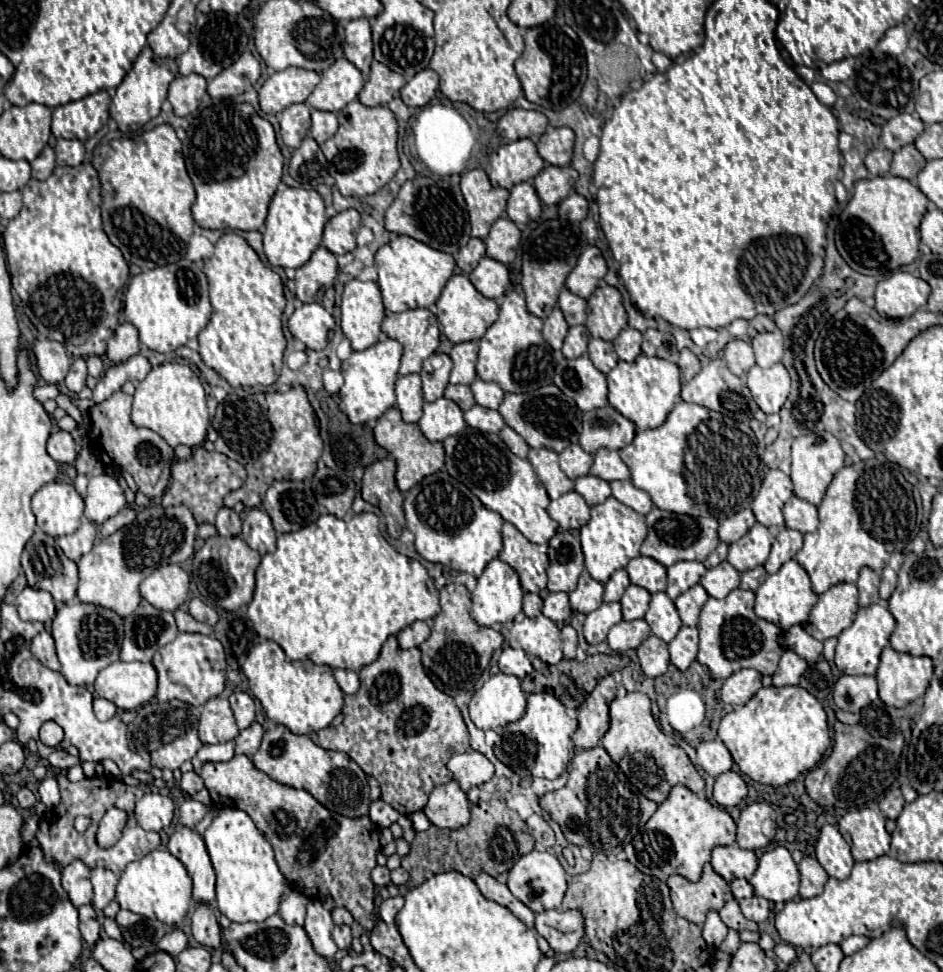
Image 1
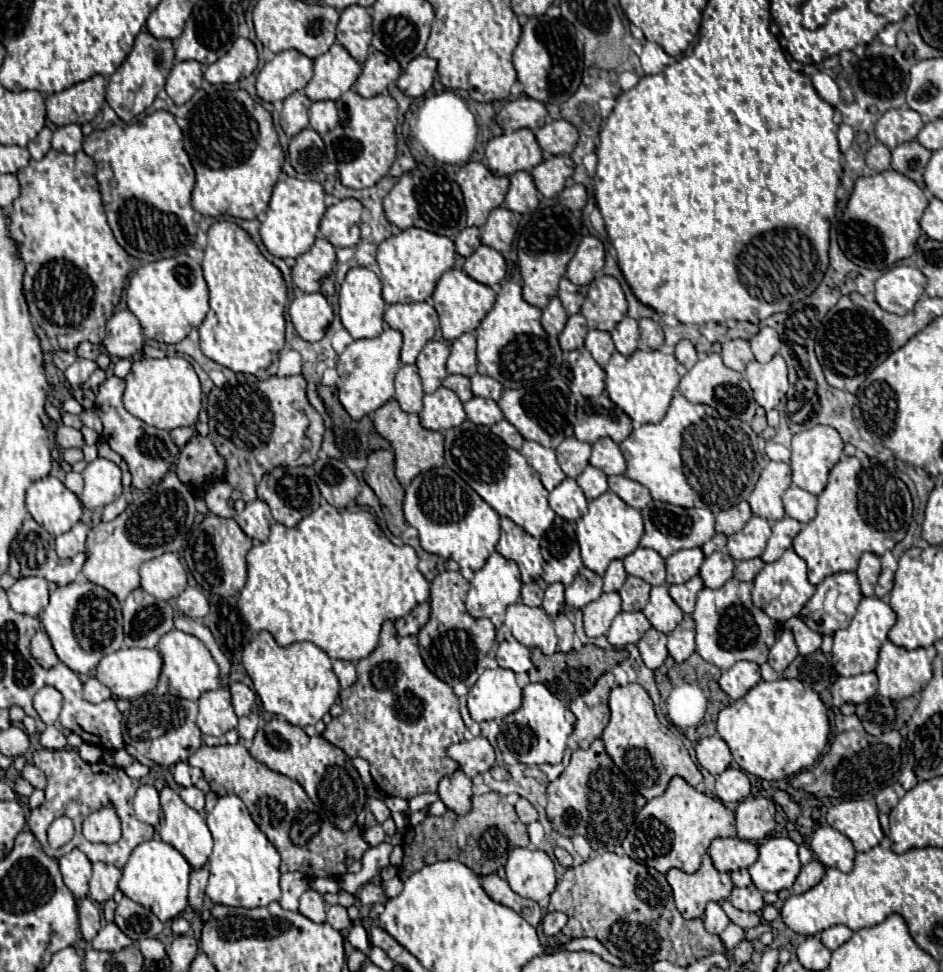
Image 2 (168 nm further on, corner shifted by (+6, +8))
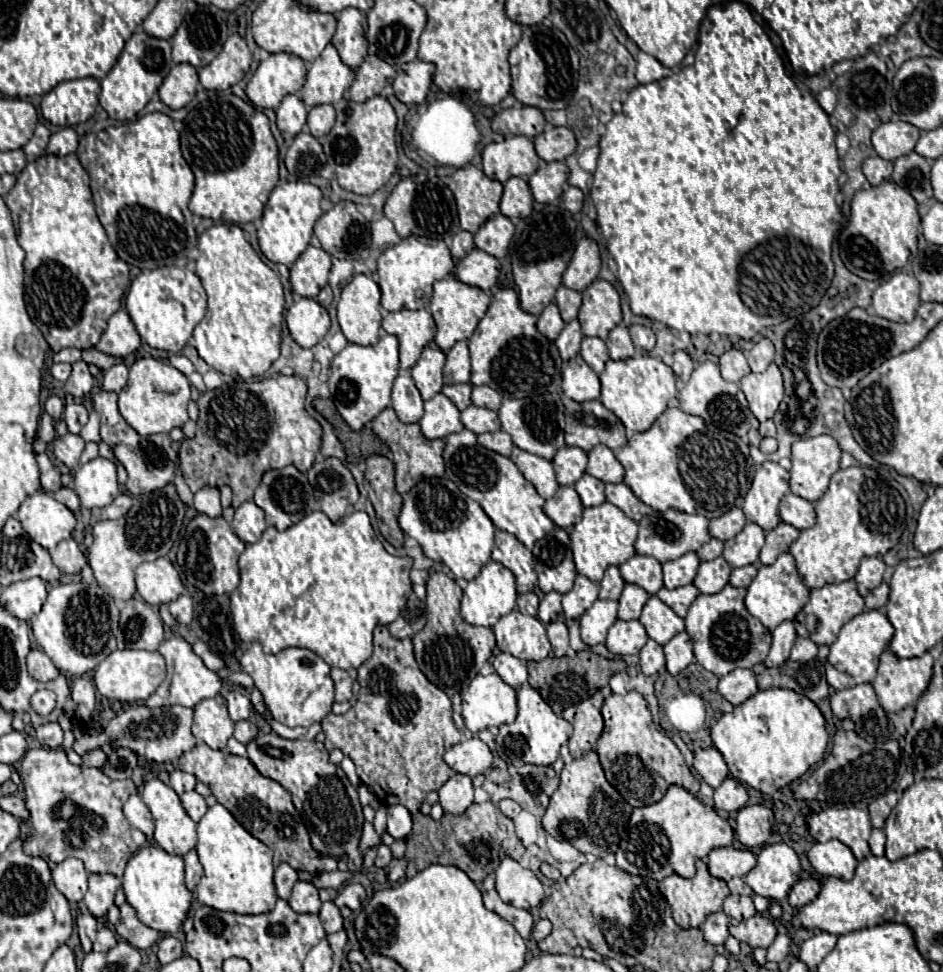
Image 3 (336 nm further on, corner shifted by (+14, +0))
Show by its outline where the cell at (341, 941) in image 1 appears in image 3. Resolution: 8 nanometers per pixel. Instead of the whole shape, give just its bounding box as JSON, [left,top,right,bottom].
[319,901,343,933]

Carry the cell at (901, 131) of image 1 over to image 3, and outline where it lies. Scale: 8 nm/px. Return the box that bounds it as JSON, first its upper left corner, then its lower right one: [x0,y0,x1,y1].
[873,121,921,161]

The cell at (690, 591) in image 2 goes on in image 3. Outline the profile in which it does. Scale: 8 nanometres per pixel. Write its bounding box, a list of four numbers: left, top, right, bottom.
[657,585,699,617]

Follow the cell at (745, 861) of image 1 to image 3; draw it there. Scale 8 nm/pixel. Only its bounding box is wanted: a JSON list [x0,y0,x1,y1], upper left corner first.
[707,847,757,881]

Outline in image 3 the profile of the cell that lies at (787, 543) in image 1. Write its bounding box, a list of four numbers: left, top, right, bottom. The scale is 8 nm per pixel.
[761,523,799,565]

